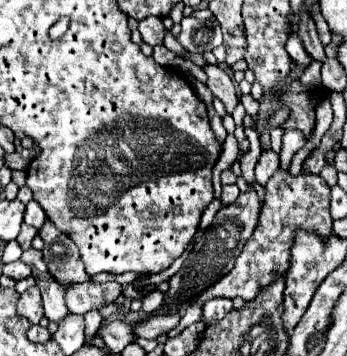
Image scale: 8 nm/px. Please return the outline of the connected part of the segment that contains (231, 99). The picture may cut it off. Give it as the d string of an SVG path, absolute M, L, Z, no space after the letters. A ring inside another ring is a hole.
M205 66L203 68L207 74L207 86L213 92L213 96L217 96L223 104L225 104L225 112L233 114L235 106L237 106L237 86L235 82L229 78L229 74L221 68L221 66Z

